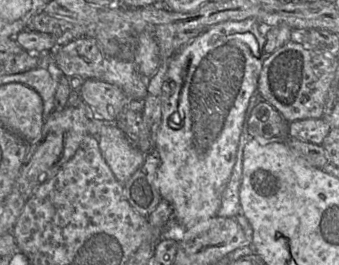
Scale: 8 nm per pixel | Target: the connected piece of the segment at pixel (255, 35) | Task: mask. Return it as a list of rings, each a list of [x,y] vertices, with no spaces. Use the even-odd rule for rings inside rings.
[[[248,18],[242,21],[226,21],[216,24],[207,31],[197,36],[195,39],[184,45],[178,52],[176,52],[169,60],[168,71],[163,83],[163,105],[162,105],[162,120],[155,138],[154,151],[159,158],[159,166],[156,173],[157,189],[162,199],[167,200],[173,207],[173,224],[177,225],[177,230],[188,230],[200,221],[215,217],[222,200],[222,194],[225,190],[234,165],[236,163],[236,156],[240,136],[243,129],[246,110],[250,102],[250,98],[257,91],[258,80],[261,73],[263,61],[267,56],[264,52],[264,45],[266,42],[266,31],[271,28],[266,25],[261,25],[260,22],[253,18]],[[177,112],[181,113],[181,126],[177,129],[169,125],[170,118]]]

